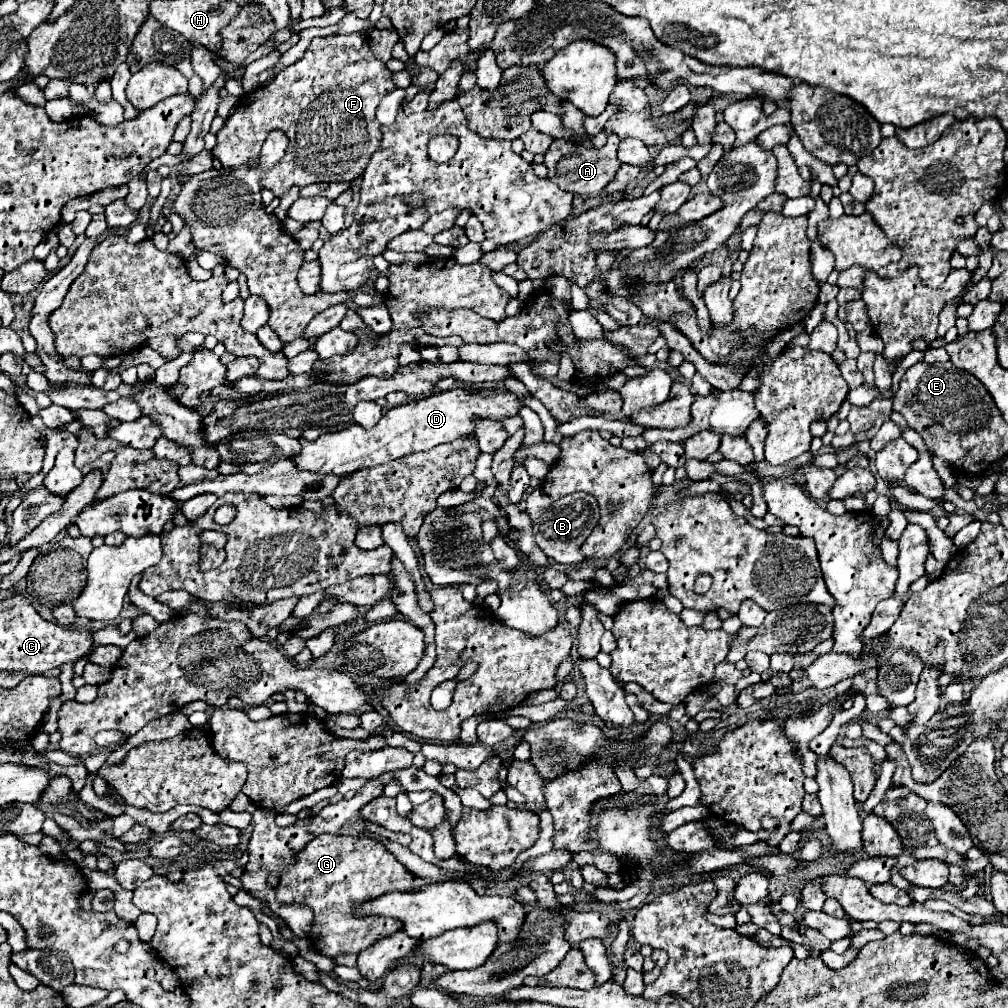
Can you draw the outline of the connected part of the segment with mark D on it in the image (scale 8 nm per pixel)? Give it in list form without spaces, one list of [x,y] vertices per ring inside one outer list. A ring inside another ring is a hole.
[[[462,388],[438,392],[428,398],[416,398],[402,406],[390,408],[370,430],[362,428],[360,424],[352,424],[340,432],[326,432],[314,442],[300,440],[302,452],[300,456],[296,456],[296,466],[312,472],[338,474],[338,476],[346,472],[356,472],[360,468],[386,464],[400,456],[420,450],[430,450],[442,442],[452,442],[456,438],[468,436],[474,430],[472,416],[502,420],[506,416],[518,414],[520,408],[522,404],[510,392],[498,392],[488,398],[480,394],[468,394]]]

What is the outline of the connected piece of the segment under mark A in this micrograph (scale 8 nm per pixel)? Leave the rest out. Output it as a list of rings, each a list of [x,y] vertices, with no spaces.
[[[608,134],[606,146],[600,150],[592,150],[592,148],[574,146],[568,140],[554,140],[550,144],[548,152],[544,154],[544,166],[548,168],[548,178],[556,186],[564,188],[566,192],[572,192],[574,196],[582,196],[582,198],[600,196],[602,188],[612,180],[612,176],[620,168],[620,160],[616,158],[618,142],[620,142],[620,138],[616,134]]]

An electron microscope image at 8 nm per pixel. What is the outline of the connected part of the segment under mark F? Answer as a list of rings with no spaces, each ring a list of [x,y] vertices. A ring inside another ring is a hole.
[[[362,34],[314,38],[298,62],[278,72],[278,76],[270,84],[260,86],[254,92],[242,96],[236,112],[230,114],[224,126],[218,130],[216,134],[218,144],[214,146],[212,154],[222,162],[222,166],[234,168],[236,164],[244,164],[256,158],[266,134],[274,128],[280,128],[286,132],[290,144],[280,166],[272,168],[272,172],[266,172],[264,180],[260,180],[262,188],[268,188],[274,192],[274,196],[280,196],[284,190],[288,190],[294,184],[308,186],[314,182],[338,182],[338,180],[352,182],[364,172],[370,156],[380,146],[382,132],[376,120],[376,108],[390,90],[394,90],[392,72],[384,66],[384,62],[380,62],[372,54]]]

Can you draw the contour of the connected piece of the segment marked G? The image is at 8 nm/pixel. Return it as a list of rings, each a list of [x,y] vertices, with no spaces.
[[[320,834],[284,868],[276,888],[276,900],[280,904],[300,904],[310,908],[314,912],[314,922],[308,934],[310,946],[318,954],[336,958],[350,952],[358,954],[380,936],[400,930],[400,920],[386,916],[358,916],[356,908],[386,892],[410,892],[414,890],[414,882],[416,876],[378,840]]]

